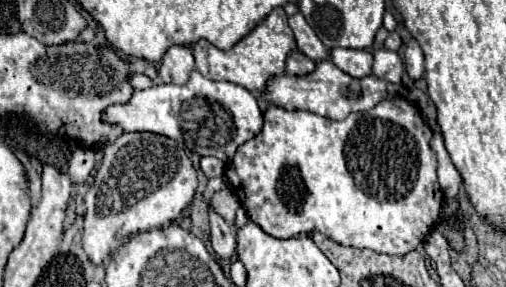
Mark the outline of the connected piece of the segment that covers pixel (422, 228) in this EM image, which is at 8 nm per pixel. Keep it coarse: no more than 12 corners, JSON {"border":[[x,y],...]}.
{"border":[[407,98],[269,106],[225,174],[287,240],[405,256],[443,202]]}

